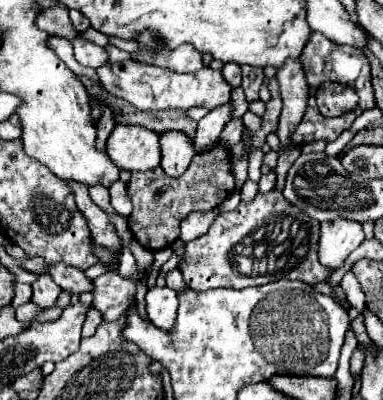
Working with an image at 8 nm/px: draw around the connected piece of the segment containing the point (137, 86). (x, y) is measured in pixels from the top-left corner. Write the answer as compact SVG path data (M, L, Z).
M127 60L121 64L103 64L101 68L97 68L97 76L99 76L101 86L107 92L113 92L115 96L129 100L135 108L153 108L153 110L185 108L189 110L193 106L203 106L207 110L213 110L221 104L227 104L231 98L231 86L225 82L223 74L213 68L201 68L191 74L177 74L177 72L153 66L153 64Z

